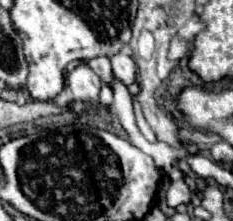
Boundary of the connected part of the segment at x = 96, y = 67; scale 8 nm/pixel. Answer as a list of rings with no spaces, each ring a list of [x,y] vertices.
[[[99,56],[95,60],[89,60],[89,66],[93,68],[93,72],[103,80],[103,82],[111,82],[113,80],[113,72],[111,72],[111,62],[107,56]]]

